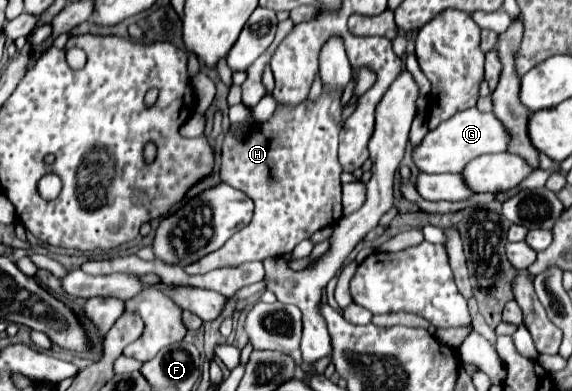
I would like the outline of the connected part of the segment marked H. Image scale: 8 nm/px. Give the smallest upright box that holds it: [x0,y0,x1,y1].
[185,19,343,275]

